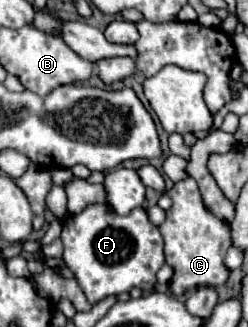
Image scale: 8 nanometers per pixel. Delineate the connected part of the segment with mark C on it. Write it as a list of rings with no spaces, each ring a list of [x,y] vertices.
[[[192,177],[176,182],[168,196],[172,198],[172,208],[166,212],[166,220],[162,222],[160,232],[164,236],[164,256],[166,262],[174,268],[174,276],[170,280],[170,294],[184,296],[190,288],[196,286],[222,286],[226,284],[230,270],[224,266],[224,256],[230,248],[230,228],[226,222],[218,220],[204,208],[198,186]]]

